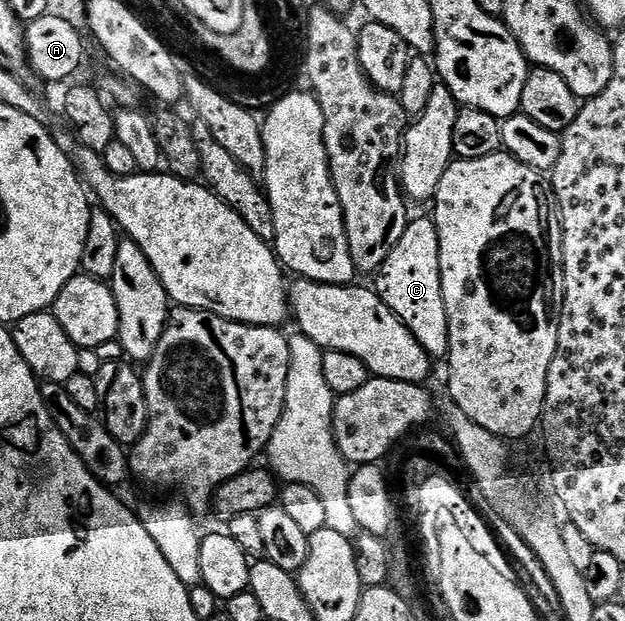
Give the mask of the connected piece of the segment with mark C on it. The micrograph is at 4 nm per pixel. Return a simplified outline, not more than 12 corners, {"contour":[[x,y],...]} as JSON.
{"contour":[[410,220],[375,274],[430,358],[449,351],[437,225]]}

